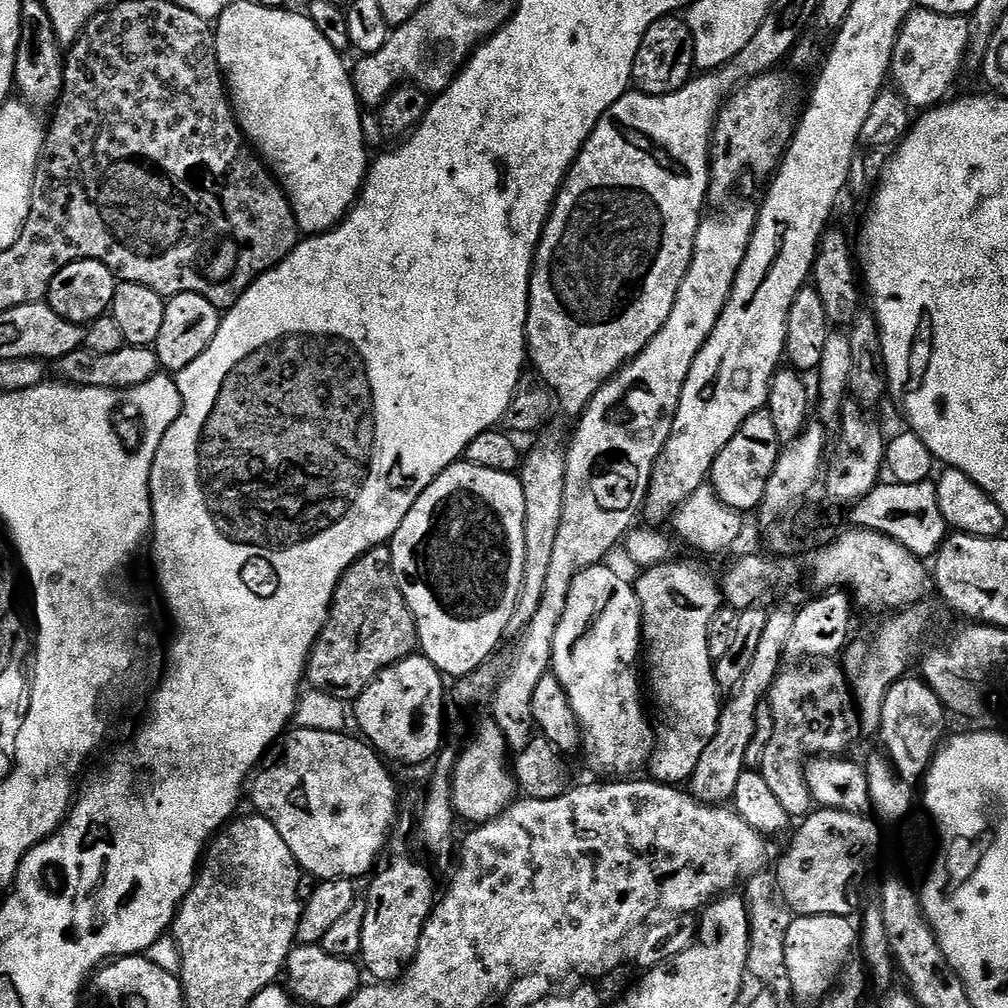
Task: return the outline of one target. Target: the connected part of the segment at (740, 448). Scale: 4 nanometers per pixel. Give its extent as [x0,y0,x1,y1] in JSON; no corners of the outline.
[710,410,781,513]

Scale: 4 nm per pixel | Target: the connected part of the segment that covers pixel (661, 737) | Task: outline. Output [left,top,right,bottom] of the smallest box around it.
[634,560,723,786]

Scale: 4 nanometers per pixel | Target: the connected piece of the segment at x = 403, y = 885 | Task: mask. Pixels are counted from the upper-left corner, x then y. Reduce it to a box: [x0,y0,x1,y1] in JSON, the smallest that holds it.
[358,856,438,982]

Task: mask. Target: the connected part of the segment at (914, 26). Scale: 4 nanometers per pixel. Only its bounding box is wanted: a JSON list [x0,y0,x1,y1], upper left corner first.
[890,6,969,109]

